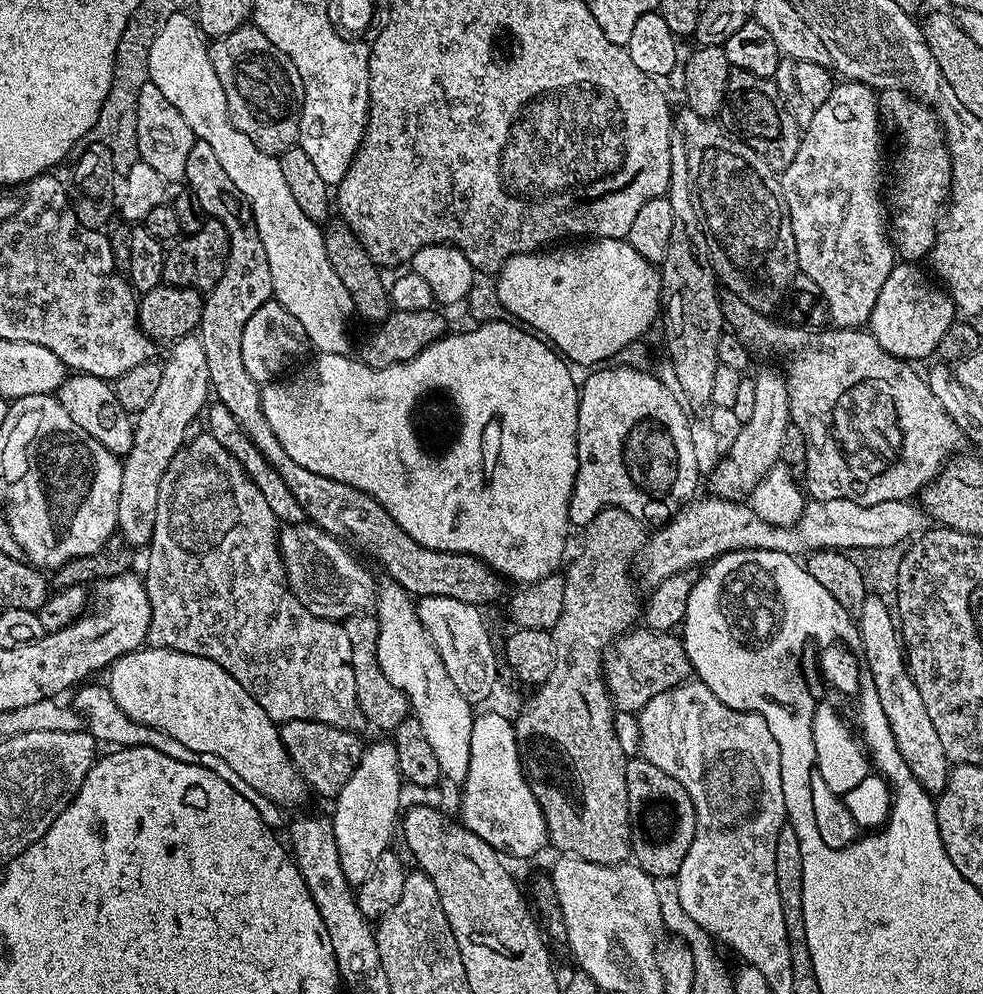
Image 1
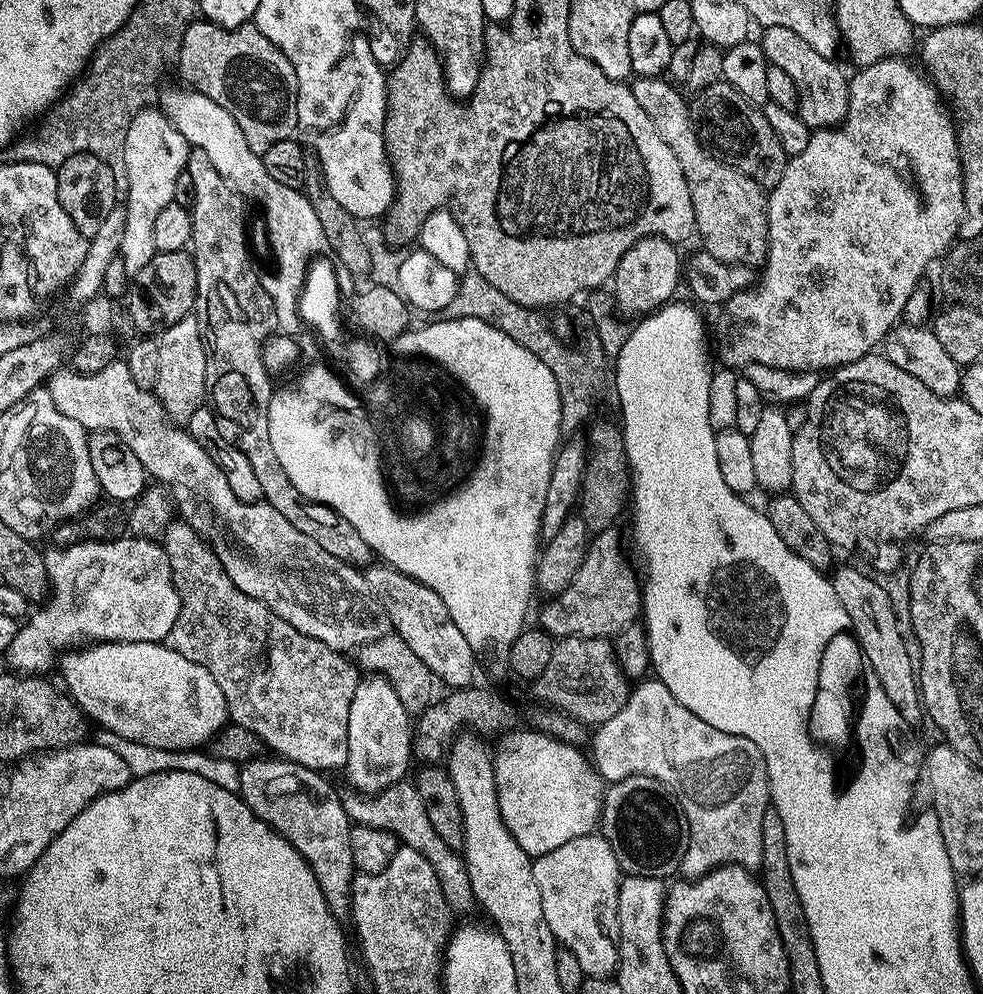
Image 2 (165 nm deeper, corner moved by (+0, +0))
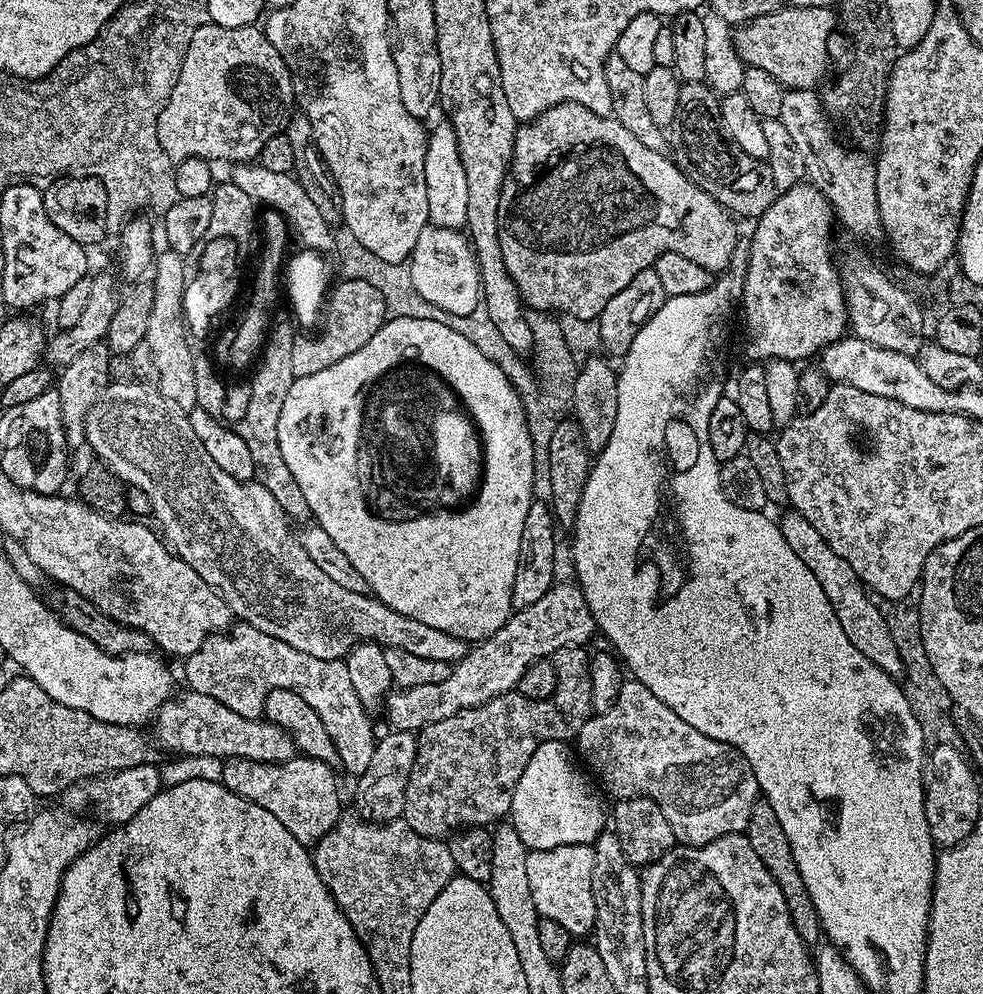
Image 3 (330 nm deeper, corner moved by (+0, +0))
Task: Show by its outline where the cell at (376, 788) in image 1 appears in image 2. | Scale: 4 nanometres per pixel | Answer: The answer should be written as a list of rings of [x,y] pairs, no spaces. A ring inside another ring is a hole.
[[[371,673],[361,677],[350,702],[347,722],[347,783],[366,795],[377,794],[388,785],[405,779],[412,763],[412,718],[385,676]]]

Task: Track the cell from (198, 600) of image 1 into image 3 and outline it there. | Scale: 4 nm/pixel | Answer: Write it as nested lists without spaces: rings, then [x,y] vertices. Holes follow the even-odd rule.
[[[236,622],[227,634],[208,636],[200,649],[186,657],[183,664],[187,687],[191,691],[218,698],[222,706],[234,710],[234,714],[242,714],[247,720],[264,716],[264,703],[272,690],[294,691],[322,718],[341,756],[343,771],[359,774],[370,766],[378,736],[372,733],[369,713],[354,692],[344,660],[323,660],[302,654],[302,650],[294,650],[294,646],[286,646],[286,642],[270,634],[262,634],[262,630],[254,626]]]

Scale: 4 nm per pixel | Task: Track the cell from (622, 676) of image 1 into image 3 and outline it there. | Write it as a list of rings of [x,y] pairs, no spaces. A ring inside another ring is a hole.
[[[569,646],[550,657],[554,674],[558,674],[558,686],[550,698],[527,700],[521,692],[503,692],[485,704],[458,710],[456,714],[450,714],[450,718],[442,718],[442,722],[434,722],[420,729],[416,737],[416,761],[404,787],[406,803],[402,814],[403,820],[416,834],[439,839],[458,827],[487,827],[509,815],[515,787],[531,755],[544,742],[575,741],[582,726],[594,714],[590,702],[589,653],[584,651],[583,647]]]

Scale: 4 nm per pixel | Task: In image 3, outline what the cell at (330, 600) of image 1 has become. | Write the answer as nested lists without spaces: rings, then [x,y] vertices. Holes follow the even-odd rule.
[[[139,382],[131,383],[110,383],[94,406],[90,407],[89,413],[86,414],[85,418],[87,447],[92,447],[96,451],[95,459],[107,464],[109,469],[124,481],[125,485],[142,490],[148,495],[152,503],[152,516],[154,520],[160,523],[161,529],[159,528],[159,531],[162,533],[163,539],[167,541],[176,555],[181,556],[228,603],[229,608],[232,609],[233,617],[239,618],[243,623],[254,626],[258,630],[262,630],[262,634],[270,634],[274,638],[286,642],[286,646],[294,646],[294,650],[302,650],[302,654],[310,654],[314,658],[322,658],[323,660],[344,660],[351,649],[361,641],[372,641],[383,649],[397,648],[398,650],[406,650],[406,654],[415,654],[418,658],[434,658],[434,662],[446,662],[451,665],[458,663],[468,653],[469,645],[465,641],[459,640],[454,634],[446,634],[446,630],[434,630],[434,626],[426,626],[426,622],[418,622],[418,618],[406,618],[406,614],[398,614],[394,610],[390,610],[383,602],[373,598],[371,595],[355,592],[354,590],[346,590],[343,586],[338,586],[338,582],[333,582],[314,563],[313,559],[310,558],[310,554],[306,554],[306,550],[302,550],[297,533],[294,530],[292,532],[289,519],[278,506],[278,502],[274,502],[274,498],[271,496],[270,490],[266,490],[266,486],[230,478],[230,474],[224,473],[215,464],[214,458],[210,458],[210,454],[206,454],[206,446],[202,446],[202,442],[198,442],[198,434],[194,434],[194,426],[190,426],[188,412],[185,409],[174,402],[170,402],[163,391],[157,390],[155,387]]]

